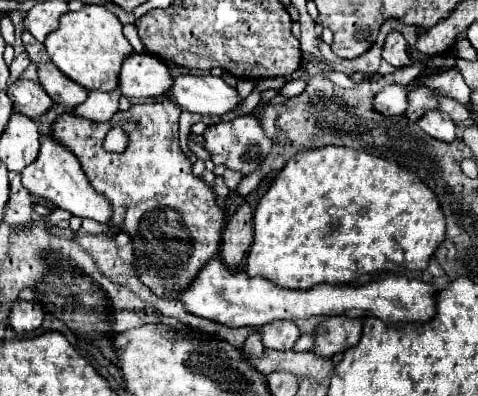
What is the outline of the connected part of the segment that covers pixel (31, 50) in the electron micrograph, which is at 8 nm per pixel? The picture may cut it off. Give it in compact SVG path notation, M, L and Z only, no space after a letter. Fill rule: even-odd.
M28 30L22 32L22 42L24 42L24 48L26 48L26 52L28 52L28 56L30 56L30 60L32 60L34 64L50 62L48 54L46 54L46 50L44 50L44 44L36 42L36 38L32 38L32 34L28 34Z

